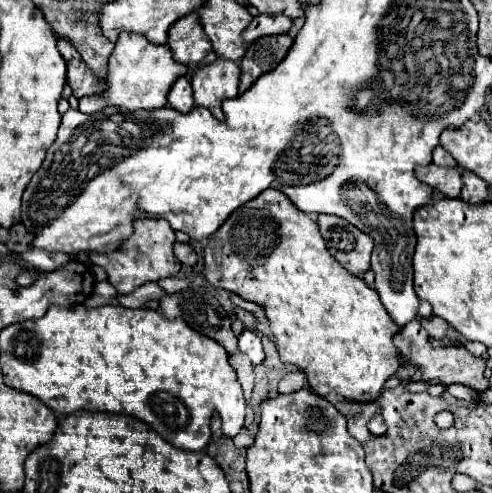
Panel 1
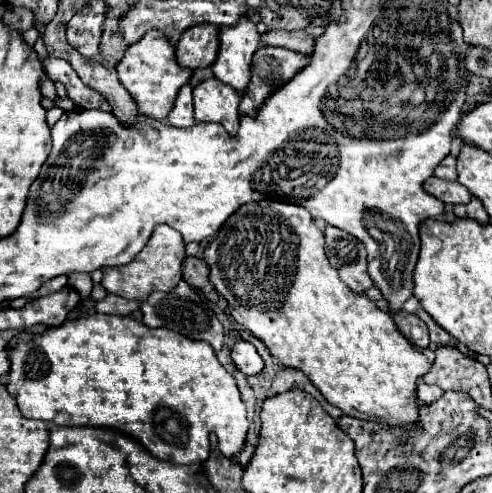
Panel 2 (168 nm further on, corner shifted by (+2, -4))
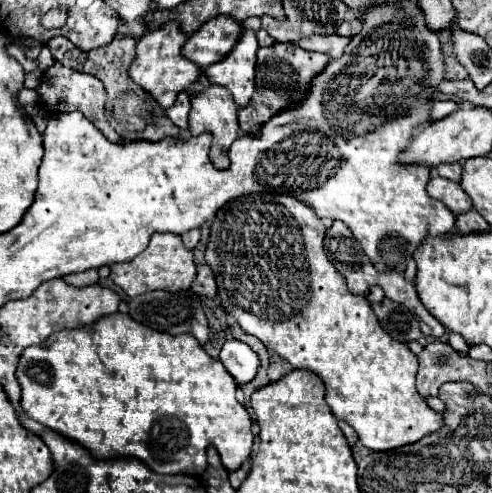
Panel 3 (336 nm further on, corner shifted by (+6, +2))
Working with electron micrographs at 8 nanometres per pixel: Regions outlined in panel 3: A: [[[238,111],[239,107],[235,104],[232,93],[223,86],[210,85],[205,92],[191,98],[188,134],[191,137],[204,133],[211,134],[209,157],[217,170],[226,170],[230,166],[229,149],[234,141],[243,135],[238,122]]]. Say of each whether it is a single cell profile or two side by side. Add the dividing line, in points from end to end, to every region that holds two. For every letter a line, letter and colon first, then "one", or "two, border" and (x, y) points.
A: one

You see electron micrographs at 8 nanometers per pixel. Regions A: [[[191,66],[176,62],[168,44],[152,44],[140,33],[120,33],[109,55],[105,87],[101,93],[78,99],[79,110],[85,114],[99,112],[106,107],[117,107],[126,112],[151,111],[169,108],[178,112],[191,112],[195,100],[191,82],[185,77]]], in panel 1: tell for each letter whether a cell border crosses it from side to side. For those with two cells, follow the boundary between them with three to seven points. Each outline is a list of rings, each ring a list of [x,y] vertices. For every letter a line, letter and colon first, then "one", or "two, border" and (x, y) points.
A: two, border (184, 76), (182, 75), (169, 88), (166, 96), (167, 105)

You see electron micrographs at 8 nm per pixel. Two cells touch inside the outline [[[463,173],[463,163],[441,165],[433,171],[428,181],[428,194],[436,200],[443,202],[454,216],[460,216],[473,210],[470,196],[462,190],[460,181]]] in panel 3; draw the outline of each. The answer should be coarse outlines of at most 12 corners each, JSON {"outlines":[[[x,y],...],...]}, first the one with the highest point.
{"outlines":[[[463,163],[441,165],[433,174],[460,183]],[[432,174],[428,194],[454,216],[473,210],[460,183]]]}

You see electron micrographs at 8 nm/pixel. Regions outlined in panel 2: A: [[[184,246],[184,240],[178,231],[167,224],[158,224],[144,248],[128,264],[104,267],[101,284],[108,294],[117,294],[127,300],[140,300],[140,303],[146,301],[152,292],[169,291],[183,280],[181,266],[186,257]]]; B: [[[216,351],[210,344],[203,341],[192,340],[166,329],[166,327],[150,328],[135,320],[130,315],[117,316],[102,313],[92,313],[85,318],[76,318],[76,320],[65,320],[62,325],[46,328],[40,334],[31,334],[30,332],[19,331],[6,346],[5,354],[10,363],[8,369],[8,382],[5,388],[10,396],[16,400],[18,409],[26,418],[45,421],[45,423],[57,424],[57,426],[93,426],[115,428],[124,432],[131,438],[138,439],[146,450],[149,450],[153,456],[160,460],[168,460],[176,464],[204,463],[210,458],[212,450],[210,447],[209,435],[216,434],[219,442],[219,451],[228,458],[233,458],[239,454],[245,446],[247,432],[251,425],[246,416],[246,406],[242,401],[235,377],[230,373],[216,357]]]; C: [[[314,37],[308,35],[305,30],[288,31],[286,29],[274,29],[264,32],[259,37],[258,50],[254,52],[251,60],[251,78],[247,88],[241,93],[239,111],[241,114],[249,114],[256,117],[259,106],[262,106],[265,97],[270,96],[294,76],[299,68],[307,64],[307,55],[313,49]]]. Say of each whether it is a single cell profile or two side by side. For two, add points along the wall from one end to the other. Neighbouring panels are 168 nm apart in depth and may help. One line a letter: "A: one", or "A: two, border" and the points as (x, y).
A: one
B: one
C: two, border (260, 46), (274, 45), (285, 47), (294, 51), (300, 51), (306, 55)

